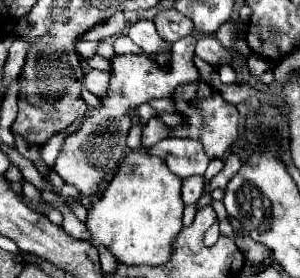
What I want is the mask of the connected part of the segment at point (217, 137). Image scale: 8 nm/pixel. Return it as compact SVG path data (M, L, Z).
M191 81L189 85L179 85L173 93L173 103L177 113L183 117L183 123L177 127L167 127L161 119L149 119L147 127L143 129L143 137L141 137L141 145L143 147L153 147L155 143L169 139L169 137L193 137L193 139L201 139L205 145L205 151L209 155L215 157L223 157L227 153L227 149L235 143L237 139L237 107L227 103L219 93L215 93L215 89L205 83L205 81Z

